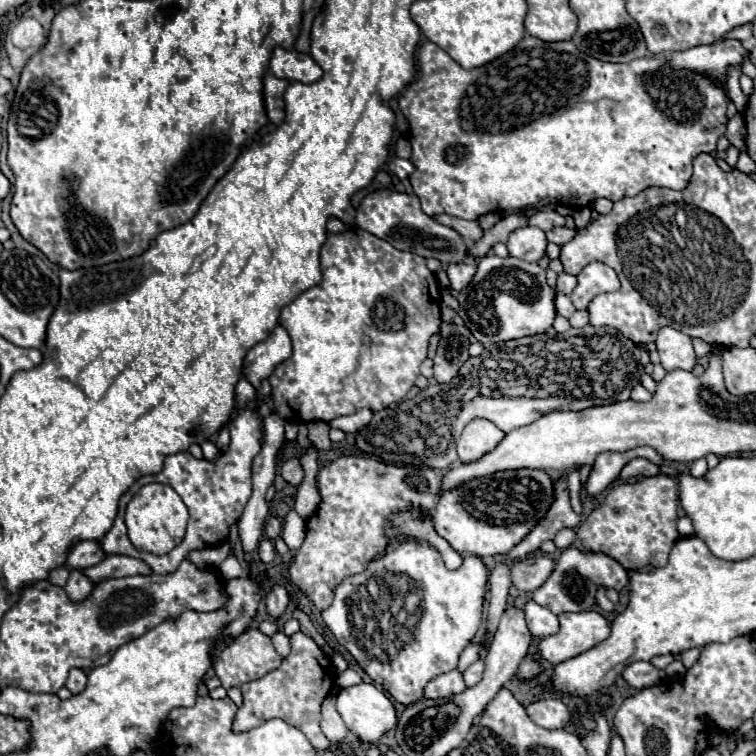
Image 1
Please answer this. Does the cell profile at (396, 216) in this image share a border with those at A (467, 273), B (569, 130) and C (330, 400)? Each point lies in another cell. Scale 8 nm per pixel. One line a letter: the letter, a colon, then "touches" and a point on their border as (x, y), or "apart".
A: touches (456, 262)
B: touches (422, 207)
C: touches (389, 242)

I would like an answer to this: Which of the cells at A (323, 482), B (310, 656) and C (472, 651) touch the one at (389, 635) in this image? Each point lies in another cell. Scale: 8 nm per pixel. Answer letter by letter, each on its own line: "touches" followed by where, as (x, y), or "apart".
A: touches (354, 575)
B: apart
C: touches (461, 652)

